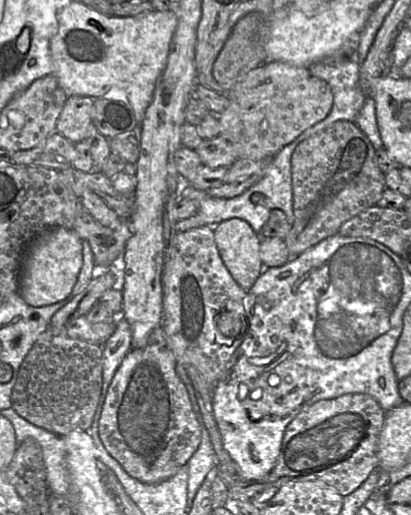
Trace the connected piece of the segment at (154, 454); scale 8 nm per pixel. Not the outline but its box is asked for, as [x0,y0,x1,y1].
[99,325,201,483]

